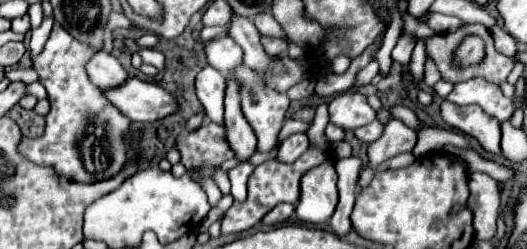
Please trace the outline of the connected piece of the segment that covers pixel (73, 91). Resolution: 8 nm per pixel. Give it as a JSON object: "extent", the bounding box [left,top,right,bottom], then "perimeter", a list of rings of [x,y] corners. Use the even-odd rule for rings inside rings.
{"extent":[20,24,130,184],"perimeter":[[[54,24],[42,52],[32,58],[32,68],[38,72],[40,84],[46,88],[50,102],[46,130],[40,138],[22,138],[20,142],[20,152],[28,156],[28,160],[50,164],[56,174],[80,184],[102,182],[120,174],[126,162],[124,132],[130,126],[130,120],[116,112],[116,108],[112,108],[112,104],[108,104],[100,96],[100,90],[88,80],[84,64],[92,54],[92,48],[72,40],[60,24]]]}

